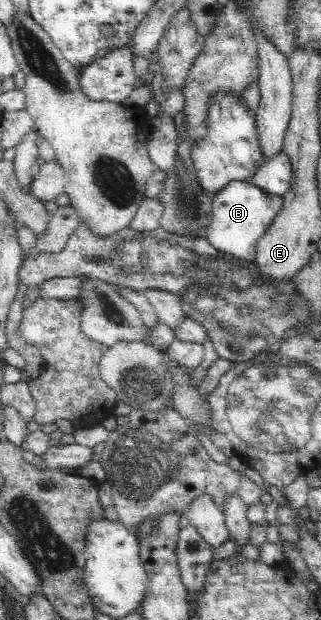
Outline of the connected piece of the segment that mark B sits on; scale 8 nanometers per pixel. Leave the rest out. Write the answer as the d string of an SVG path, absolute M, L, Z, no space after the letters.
M229 182L213 196L205 237L216 250L254 263L257 242L268 230L282 205L283 198L280 195L268 194L252 182Z

